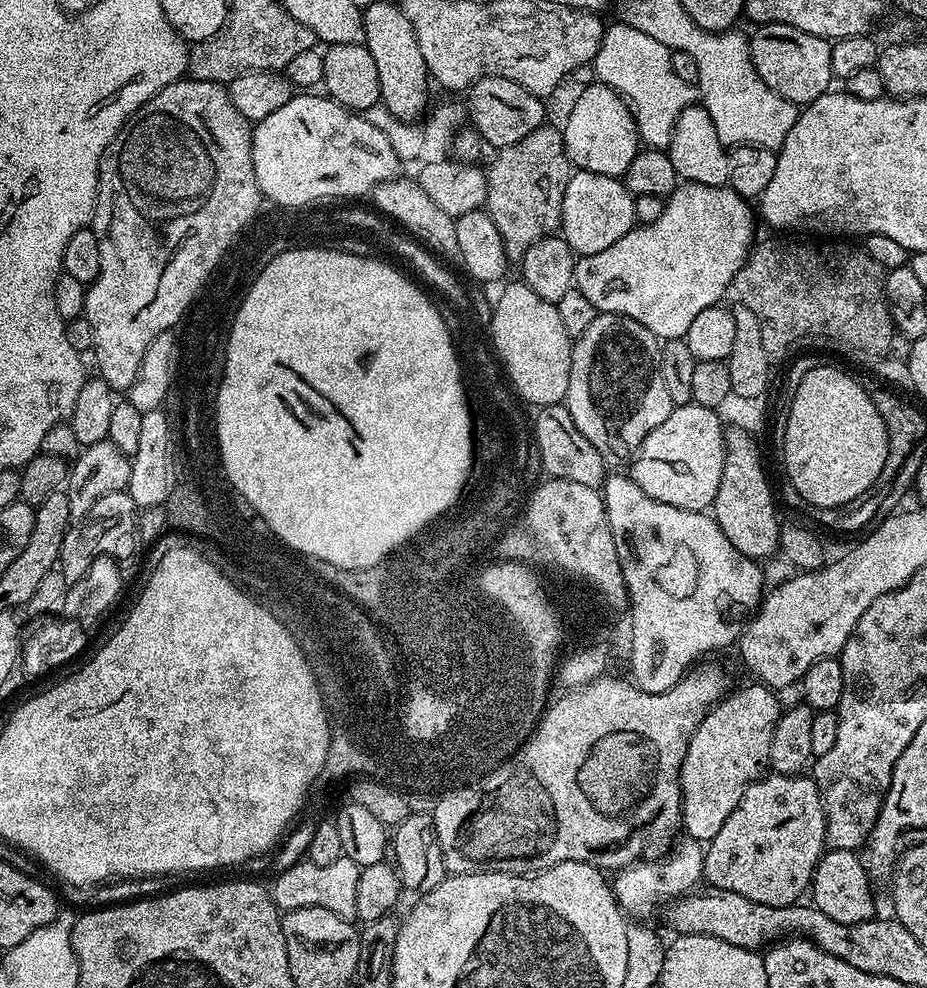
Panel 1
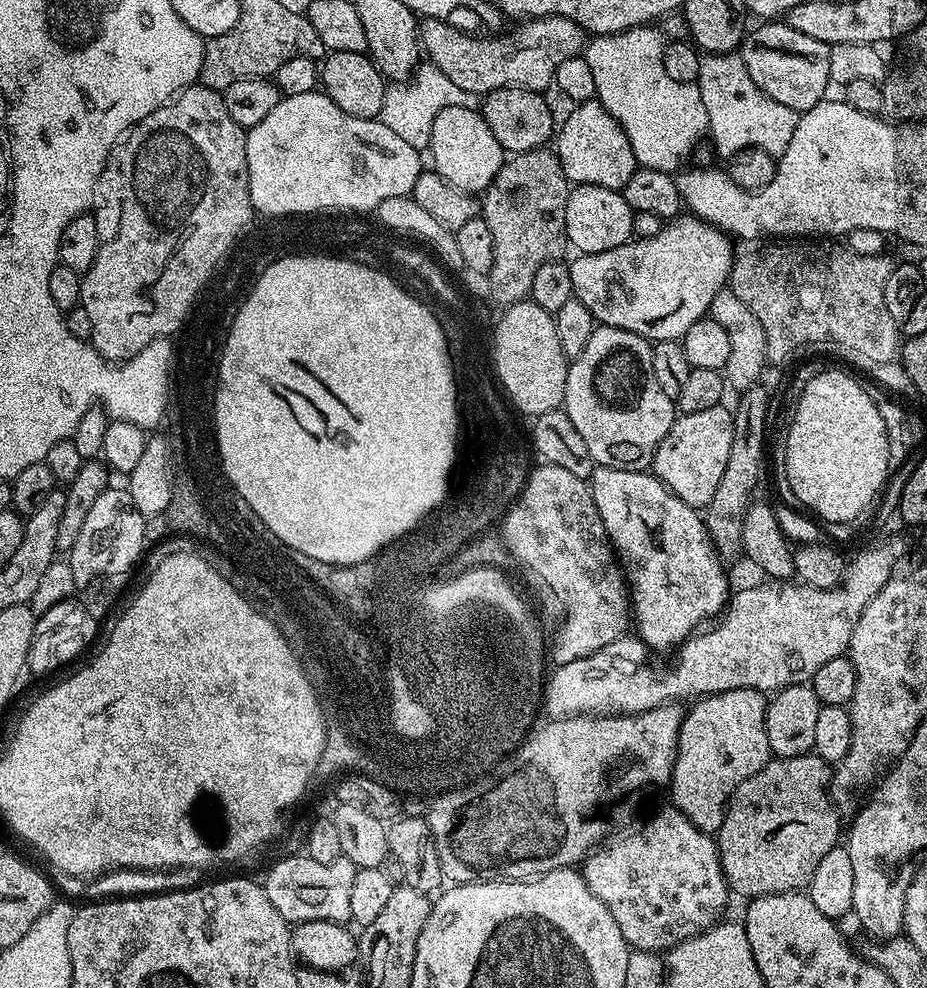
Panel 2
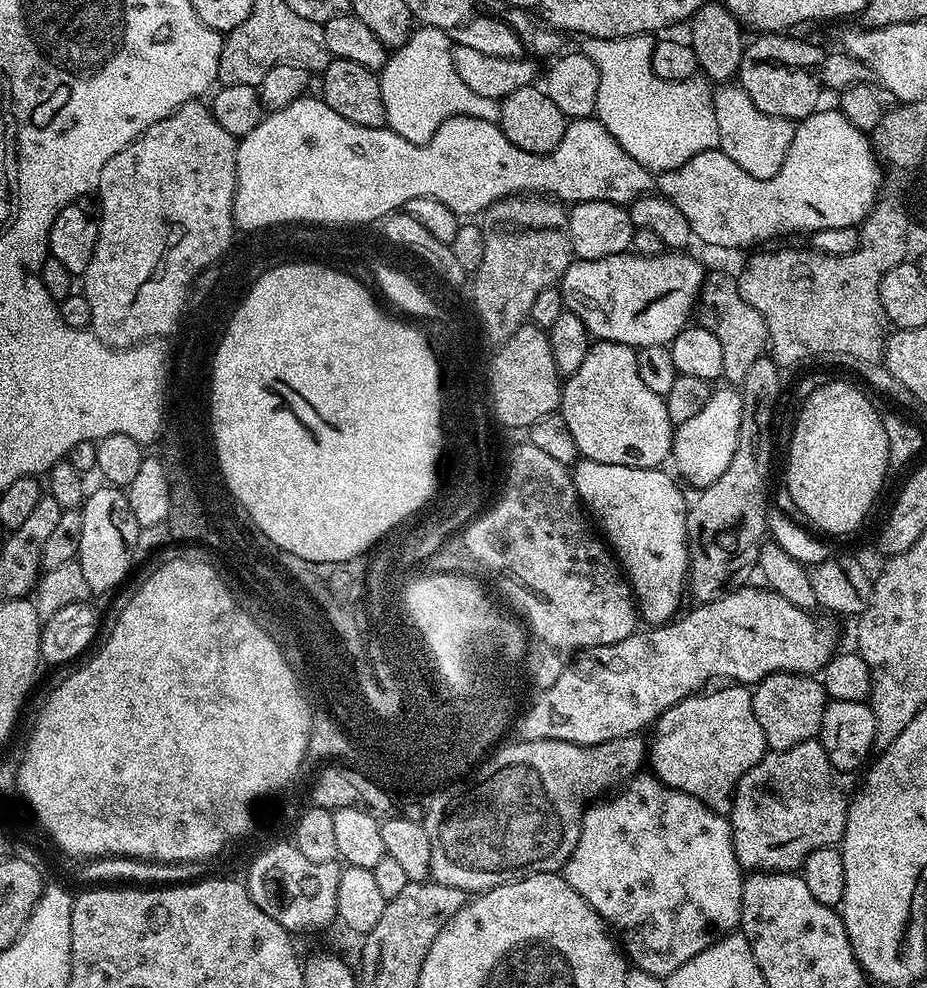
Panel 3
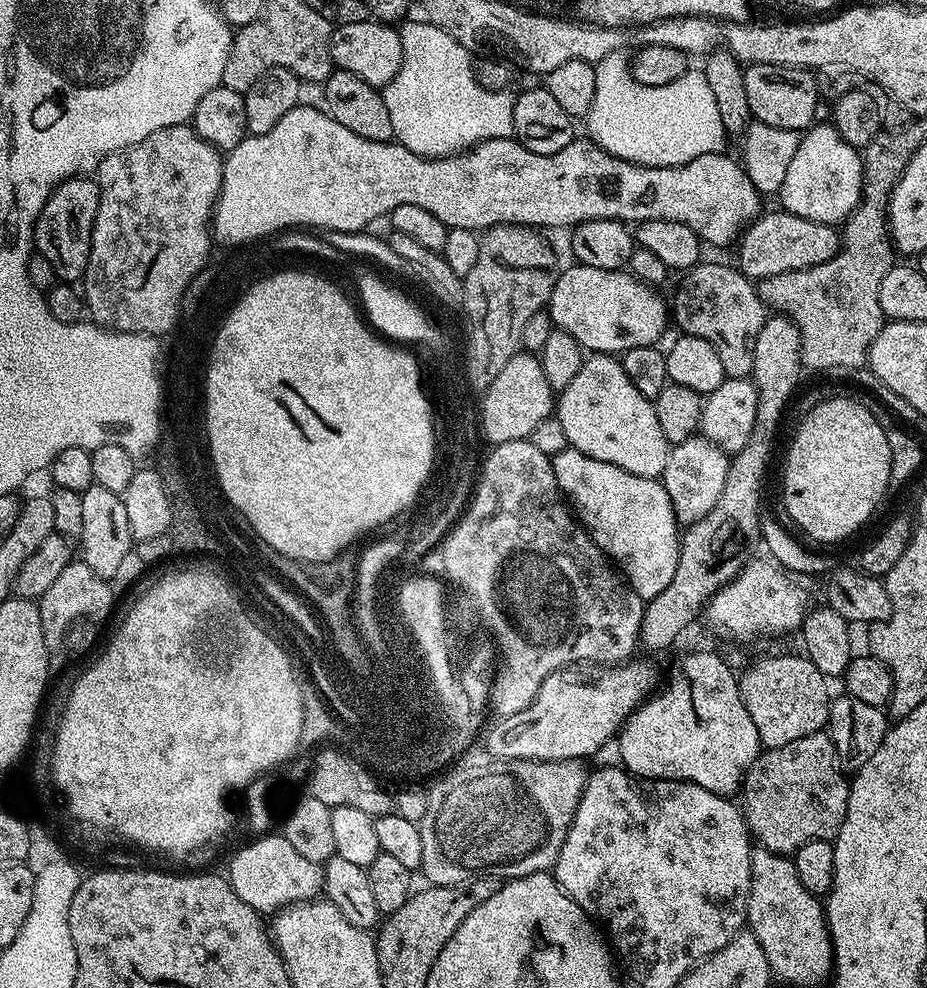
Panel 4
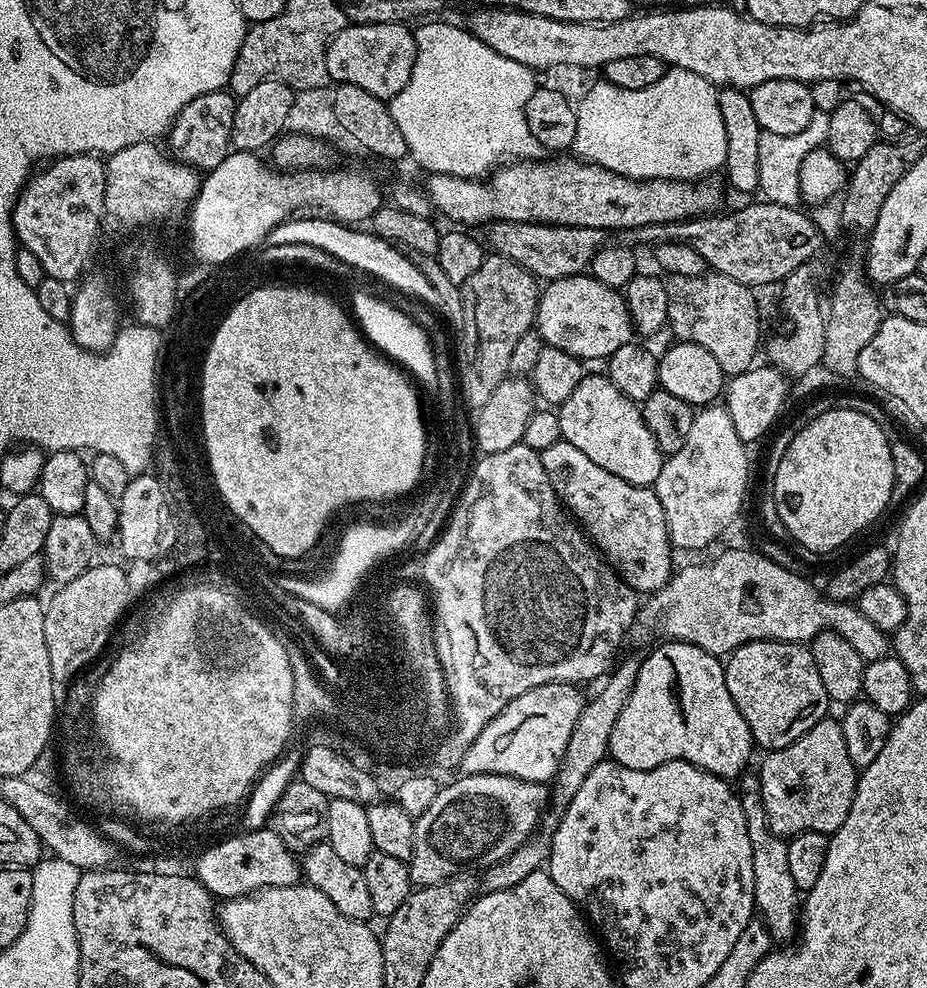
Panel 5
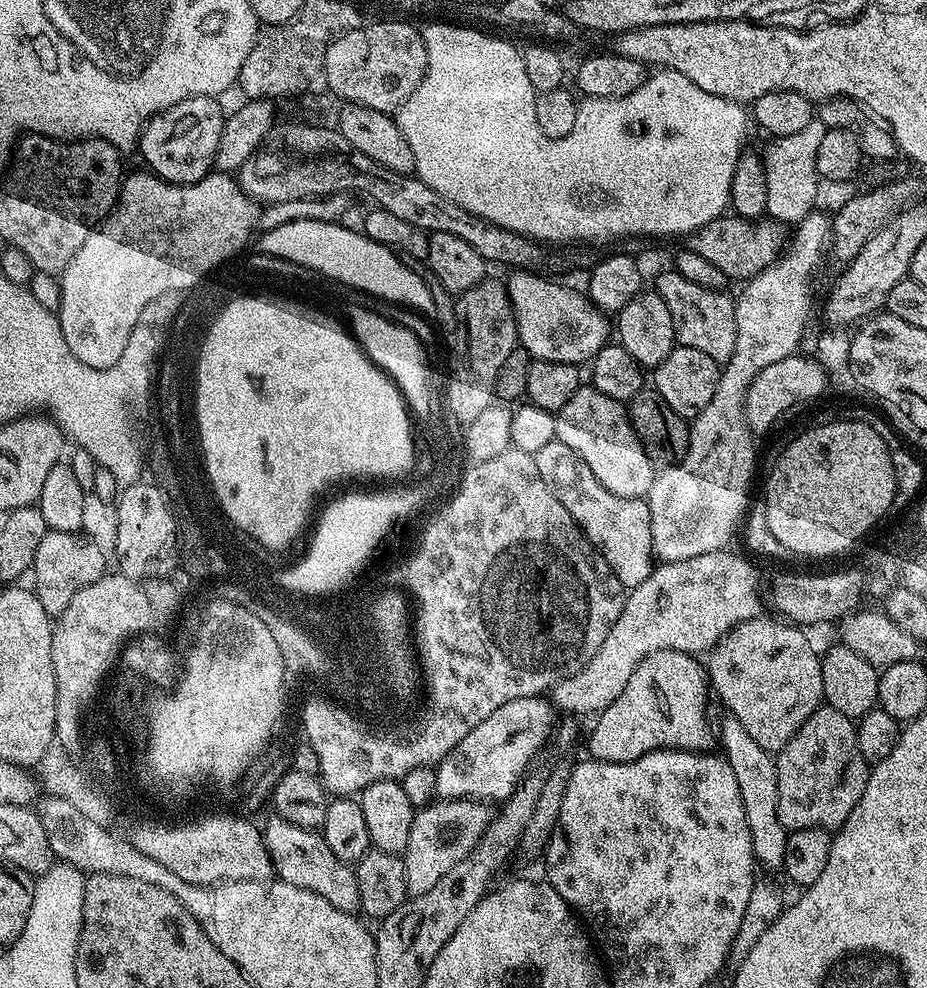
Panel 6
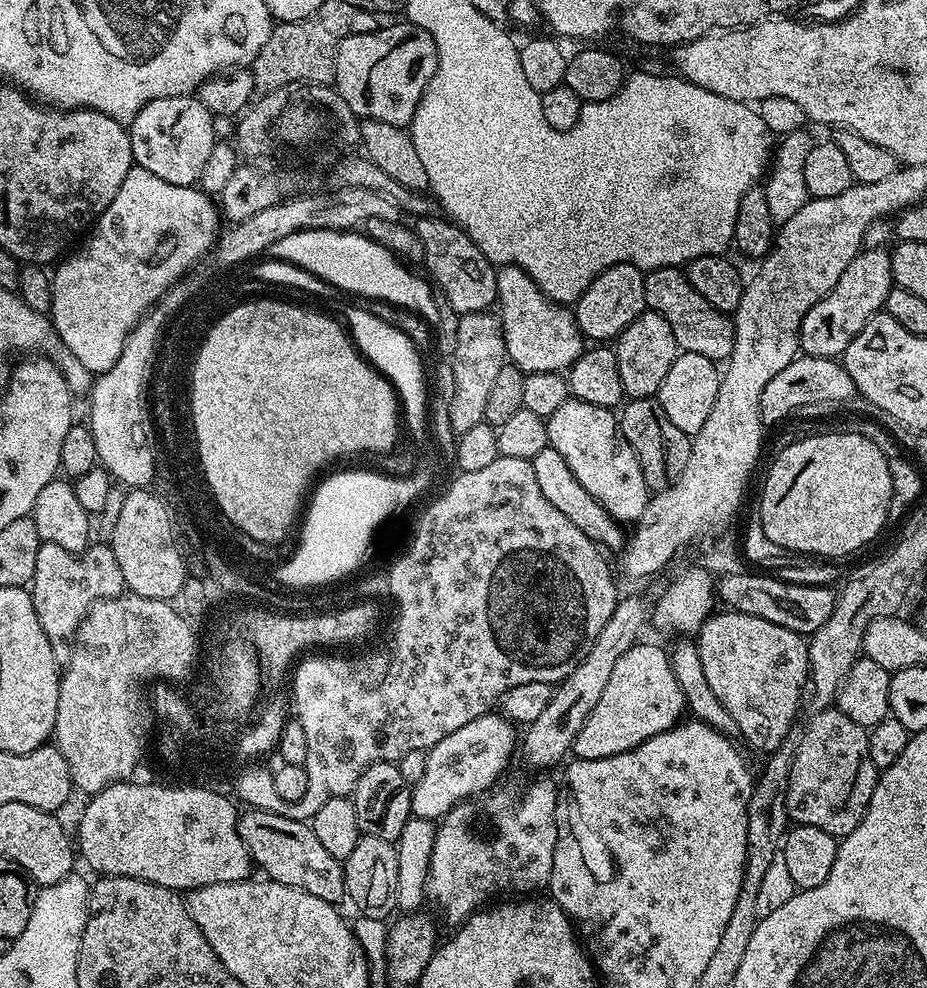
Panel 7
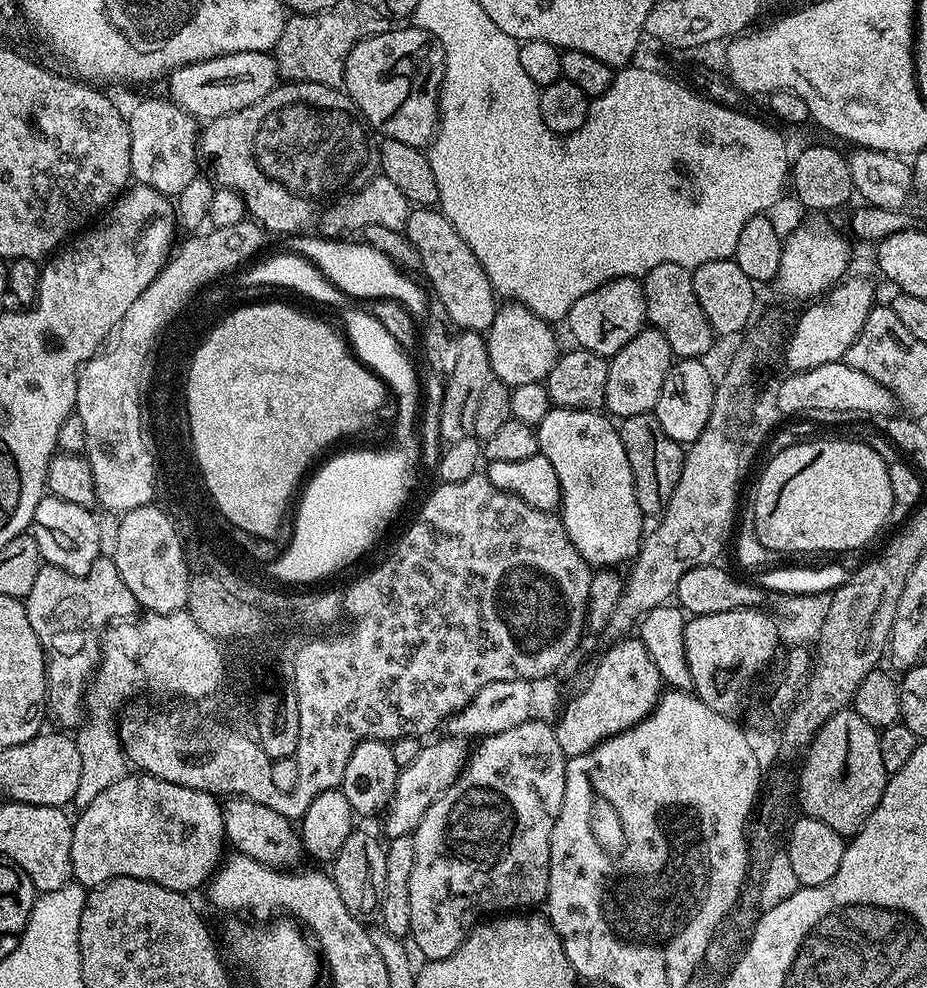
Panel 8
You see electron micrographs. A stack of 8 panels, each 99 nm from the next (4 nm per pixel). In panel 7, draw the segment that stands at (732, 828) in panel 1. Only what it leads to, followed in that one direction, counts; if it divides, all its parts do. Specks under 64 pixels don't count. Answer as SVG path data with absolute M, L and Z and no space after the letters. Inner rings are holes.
M835 706L822 709L811 719L805 726L800 741L795 741L794 744L784 805L793 825L818 826L818 830L826 830L826 834L843 838L862 822L866 806L870 806L870 794L874 794L878 769L870 758L868 729L858 726L858 722L853 722L851 718L846 718L846 714L839 712Z

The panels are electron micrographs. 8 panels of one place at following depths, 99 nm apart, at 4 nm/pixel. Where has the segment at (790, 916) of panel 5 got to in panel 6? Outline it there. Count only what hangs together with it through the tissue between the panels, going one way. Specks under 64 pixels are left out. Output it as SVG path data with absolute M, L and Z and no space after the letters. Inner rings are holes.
M724 714L720 724L718 720L718 744L724 747L722 749L723 758L726 762L730 762L730 770L734 770L734 779L738 782L738 794L742 794L742 810L746 810L746 826L750 826L750 842L752 843L752 853L756 855L756 863L760 866L769 864L770 867L779 869L784 863L789 829L784 828L782 822L778 822L778 770L776 769L776 757L773 753L762 750L762 746L758 746L758 742L754 742L754 738L750 738L750 733L747 732L746 726L742 726L742 722L738 722L738 718L734 718L731 714Z

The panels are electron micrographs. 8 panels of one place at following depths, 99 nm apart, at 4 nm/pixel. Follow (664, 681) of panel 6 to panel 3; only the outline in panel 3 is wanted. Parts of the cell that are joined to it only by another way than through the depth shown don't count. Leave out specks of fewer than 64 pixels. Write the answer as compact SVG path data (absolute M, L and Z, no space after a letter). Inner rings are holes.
M720 686L717 692L707 692L687 696L656 719L656 733L652 740L650 736L650 772L663 784L698 798L711 812L728 814L732 811L736 783L764 757L766 745L762 726L754 718L752 694L747 687Z

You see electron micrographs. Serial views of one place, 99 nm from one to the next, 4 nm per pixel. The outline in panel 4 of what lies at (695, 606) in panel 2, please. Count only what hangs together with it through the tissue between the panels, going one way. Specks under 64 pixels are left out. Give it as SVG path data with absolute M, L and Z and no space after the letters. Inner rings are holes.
M571 446L552 457L552 469L584 531L619 569L628 585L641 598L662 594L670 586L674 570L678 570L682 535L663 483L650 476L630 474L610 462L598 462L598 458L590 458Z

